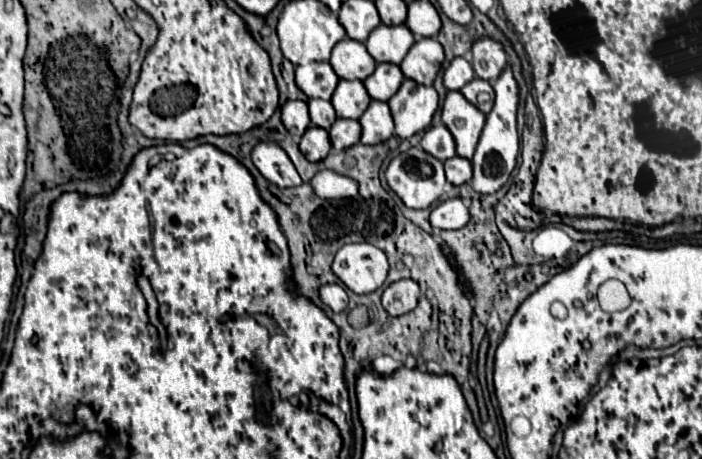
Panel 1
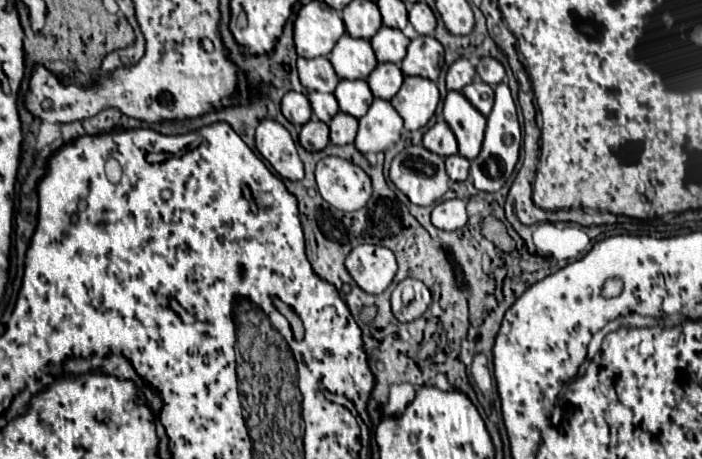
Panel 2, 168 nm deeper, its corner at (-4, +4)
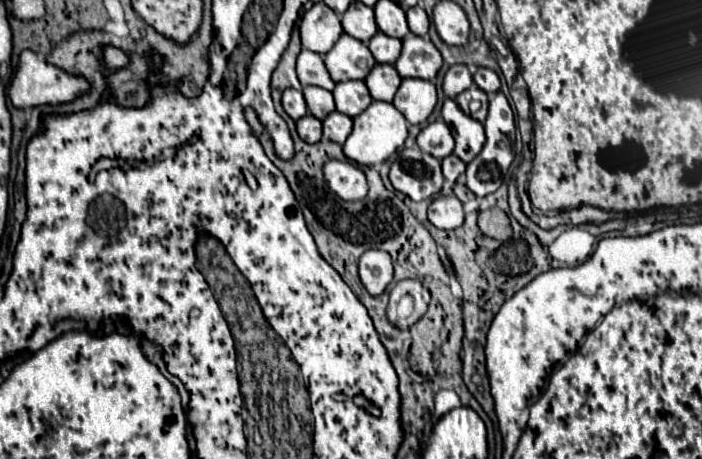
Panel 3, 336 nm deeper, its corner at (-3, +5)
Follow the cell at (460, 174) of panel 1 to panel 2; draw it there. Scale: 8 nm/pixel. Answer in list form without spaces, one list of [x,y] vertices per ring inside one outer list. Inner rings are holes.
[[[450,155],[450,157],[446,157],[446,171],[452,181],[464,181],[464,179],[468,179],[470,163],[462,155]]]

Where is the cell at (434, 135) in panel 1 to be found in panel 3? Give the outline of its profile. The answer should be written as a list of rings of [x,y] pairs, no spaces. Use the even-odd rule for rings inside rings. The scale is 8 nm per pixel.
[[[435,120],[431,124],[427,124],[419,136],[417,136],[417,144],[423,152],[443,160],[445,156],[449,156],[453,152],[453,132],[451,128],[443,122],[443,120]]]

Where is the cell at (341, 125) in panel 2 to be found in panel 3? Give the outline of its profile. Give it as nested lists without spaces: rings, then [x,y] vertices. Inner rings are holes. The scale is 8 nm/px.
[[[331,112],[325,120],[323,120],[323,136],[329,138],[331,142],[337,144],[345,144],[347,136],[353,130],[353,120],[341,112]]]

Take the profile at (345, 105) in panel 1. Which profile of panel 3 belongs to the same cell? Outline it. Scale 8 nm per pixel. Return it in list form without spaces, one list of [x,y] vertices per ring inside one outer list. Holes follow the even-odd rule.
[[[363,80],[337,82],[337,86],[333,90],[333,96],[335,96],[337,110],[351,116],[351,118],[361,114],[373,100]]]

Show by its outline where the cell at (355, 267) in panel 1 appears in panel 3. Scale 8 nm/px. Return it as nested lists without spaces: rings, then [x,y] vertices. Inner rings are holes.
[[[367,250],[359,258],[359,278],[371,296],[379,296],[393,280],[391,256],[383,250]]]

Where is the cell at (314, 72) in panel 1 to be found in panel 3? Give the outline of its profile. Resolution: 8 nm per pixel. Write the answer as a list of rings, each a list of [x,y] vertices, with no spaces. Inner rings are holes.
[[[301,50],[297,58],[297,76],[303,86],[319,86],[325,90],[335,88],[335,82],[331,80],[323,58],[311,50]]]

